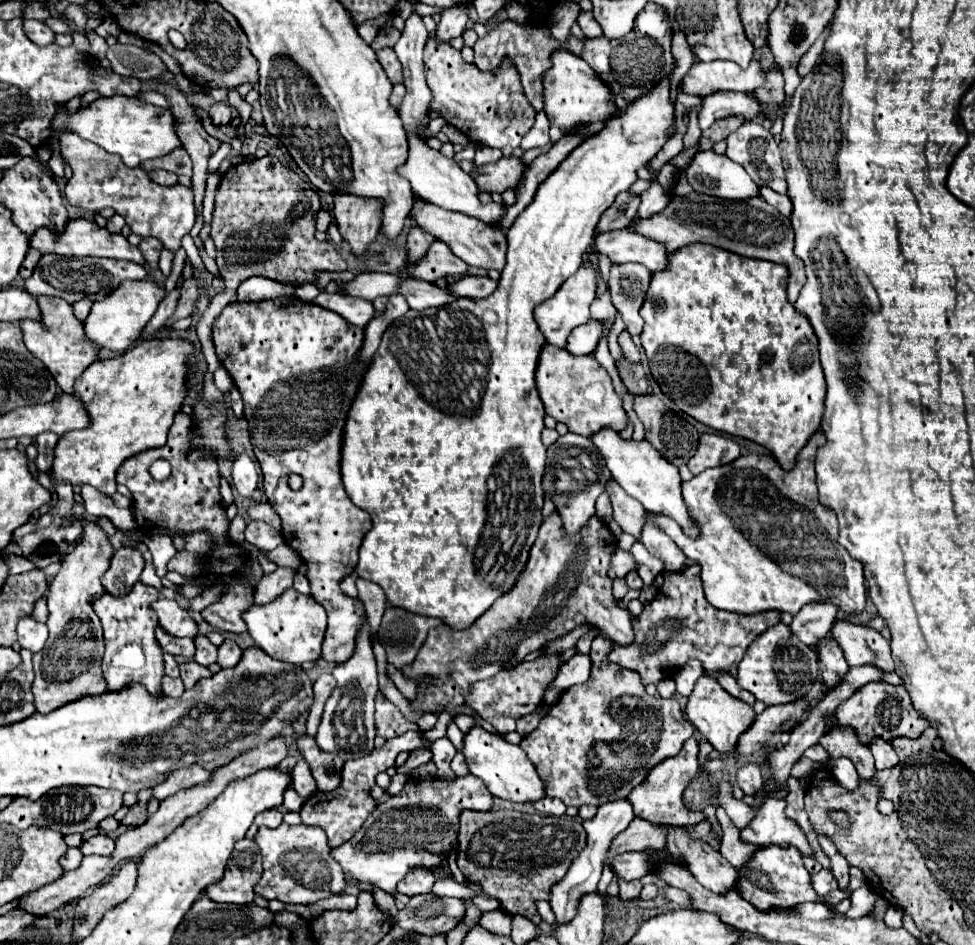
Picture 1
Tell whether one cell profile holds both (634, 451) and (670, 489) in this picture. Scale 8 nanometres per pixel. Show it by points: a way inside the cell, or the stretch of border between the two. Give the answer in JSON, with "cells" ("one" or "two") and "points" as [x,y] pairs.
{"cells":"one","points":[[651,470]]}

